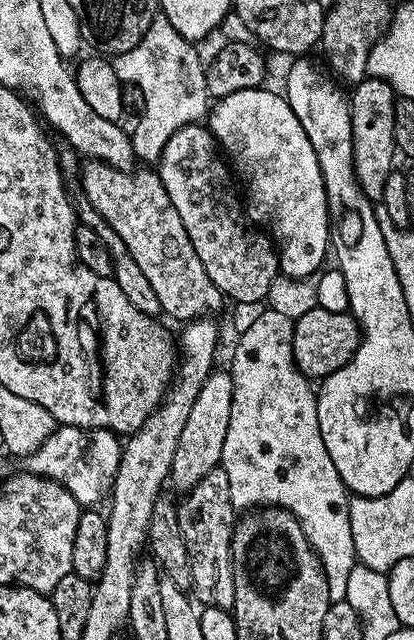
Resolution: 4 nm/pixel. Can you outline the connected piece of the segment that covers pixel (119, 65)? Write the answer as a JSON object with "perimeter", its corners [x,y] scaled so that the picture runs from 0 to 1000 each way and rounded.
{"perimeter":[[[382,25],[355,44],[345,63],[336,63],[336,69],[326,69],[326,75],[280,86],[271,92],[275,109],[292,130],[312,133],[314,128],[316,133],[333,134],[341,139],[341,153],[350,158],[350,173],[343,175],[331,198],[316,203],[321,239],[338,252],[341,247],[350,252],[343,255],[377,255],[389,245],[403,219],[413,219],[413,213],[423,206],[432,206],[432,200],[483,192],[507,170],[510,155],[495,130],[495,103],[490,95],[486,97],[483,88],[476,86],[476,77],[478,73],[469,67],[454,66],[449,59],[432,56],[432,50],[423,50],[423,44],[413,44],[413,31],[403,31],[396,25]]]}

